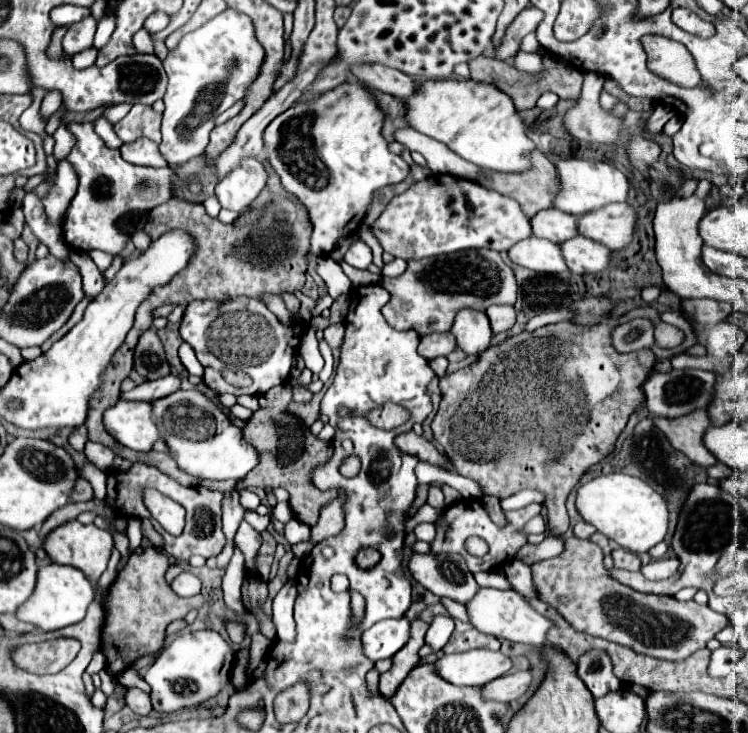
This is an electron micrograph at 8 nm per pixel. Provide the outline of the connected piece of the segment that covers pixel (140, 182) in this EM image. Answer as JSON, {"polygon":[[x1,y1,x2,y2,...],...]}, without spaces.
{"polygon":[[71,123,69,129,77,137,77,143,67,155,67,159,73,163,77,171,79,189,63,221,63,237,67,235,65,243,71,249,81,249,81,251,101,249,117,257,131,239,131,233,125,227,121,227,121,217,147,213,153,207,167,203,173,197,171,195,173,169,139,167,127,163,117,149,109,149,101,141,101,137,93,131,93,123]]}

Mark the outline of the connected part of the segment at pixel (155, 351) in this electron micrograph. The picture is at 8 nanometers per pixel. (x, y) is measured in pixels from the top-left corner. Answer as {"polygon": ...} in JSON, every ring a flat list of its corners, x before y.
{"polygon":[[147,329,135,347,135,371,145,379,153,381,159,377,165,377,171,373,171,367,167,363,167,353,153,329]]}

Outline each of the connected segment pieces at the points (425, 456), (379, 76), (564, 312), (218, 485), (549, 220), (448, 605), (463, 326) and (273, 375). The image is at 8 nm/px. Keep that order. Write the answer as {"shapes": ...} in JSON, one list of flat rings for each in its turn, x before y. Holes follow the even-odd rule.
{"shapes":[[[407,431,407,433,401,433,395,437,395,447,409,453,409,455,415,455,419,457,421,461,427,461,427,463,437,463,437,465,443,465,449,469,449,461,447,457,443,457,433,443,429,443,423,435,417,435,415,431]],[[361,65,361,69,353,69,353,75,367,87,399,99,411,97,417,89,413,77,395,69,385,69,385,65]],[[560,307,560,309,545,309,545,311,541,311,541,313,529,320,526,324,525,331,532,332,548,324,571,321,573,317,575,317,573,312,568,311,566,307]],[[199,479,201,487,207,487,210,490,231,491,235,489,235,481,211,481,207,479]],[[555,207,537,213,537,217,531,219,531,225,533,225,533,235,535,237,549,239,549,241,553,241,557,245,561,245,567,239,579,235,577,217,573,217,569,213,563,213,559,209,555,209]],[[441,599,441,603,445,605,445,609,449,611,449,615,453,619,459,619,459,621,469,621,469,613,465,611,465,605,457,603,457,601,451,601,451,599]],[[459,309,451,331,457,337,459,349,467,355,479,355,485,351,493,335,487,315,477,309]],[[237,297,235,301,191,301,181,319,181,337,187,341,195,353,199,363,205,369,205,385,217,393,233,393,233,395,263,395,275,385,281,385,289,377,289,369,293,365,293,355,301,341,301,325,285,327,279,319,261,303,247,297],[221,369,233,369,247,373,253,383,251,387,233,387,221,377]]]}

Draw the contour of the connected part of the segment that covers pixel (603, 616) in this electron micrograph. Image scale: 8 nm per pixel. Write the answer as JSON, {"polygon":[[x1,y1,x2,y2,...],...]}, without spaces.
{"polygon":[[571,537,559,557,533,563,531,569,541,601,561,611,577,631,619,643,649,657,683,661,703,649,707,641,729,625,729,619,709,605,677,601,675,597,663,595,645,595,613,581,603,567,603,551,589,539]]}

